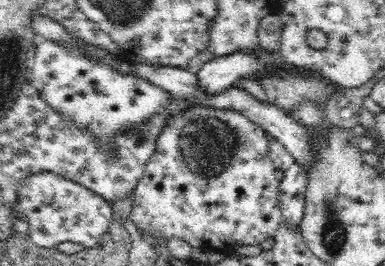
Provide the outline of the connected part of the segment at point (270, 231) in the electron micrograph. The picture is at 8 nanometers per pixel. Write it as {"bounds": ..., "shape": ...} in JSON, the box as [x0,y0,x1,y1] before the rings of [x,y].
{"bounds":[130,104,282,250],"shape":[[[196,104],[162,129],[155,151],[133,190],[130,221],[142,234],[160,235],[162,240],[180,238],[192,247],[218,250],[224,245],[254,246],[275,236],[282,220],[279,184],[273,160],[268,154],[267,131],[233,109]]]}

